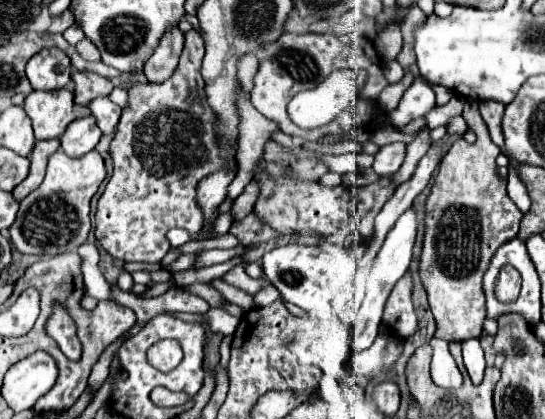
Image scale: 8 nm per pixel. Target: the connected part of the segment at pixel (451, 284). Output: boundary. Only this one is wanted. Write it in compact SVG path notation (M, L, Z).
M465 99L462 116L478 136L474 144L456 140L440 160L434 186L426 198L424 238L418 274L428 294L430 310L436 320L436 338L464 342L478 338L486 318L482 274L502 242L518 234L522 212L506 194L506 182L496 176L496 156L500 148L492 142L488 126L482 122L479 102Z

